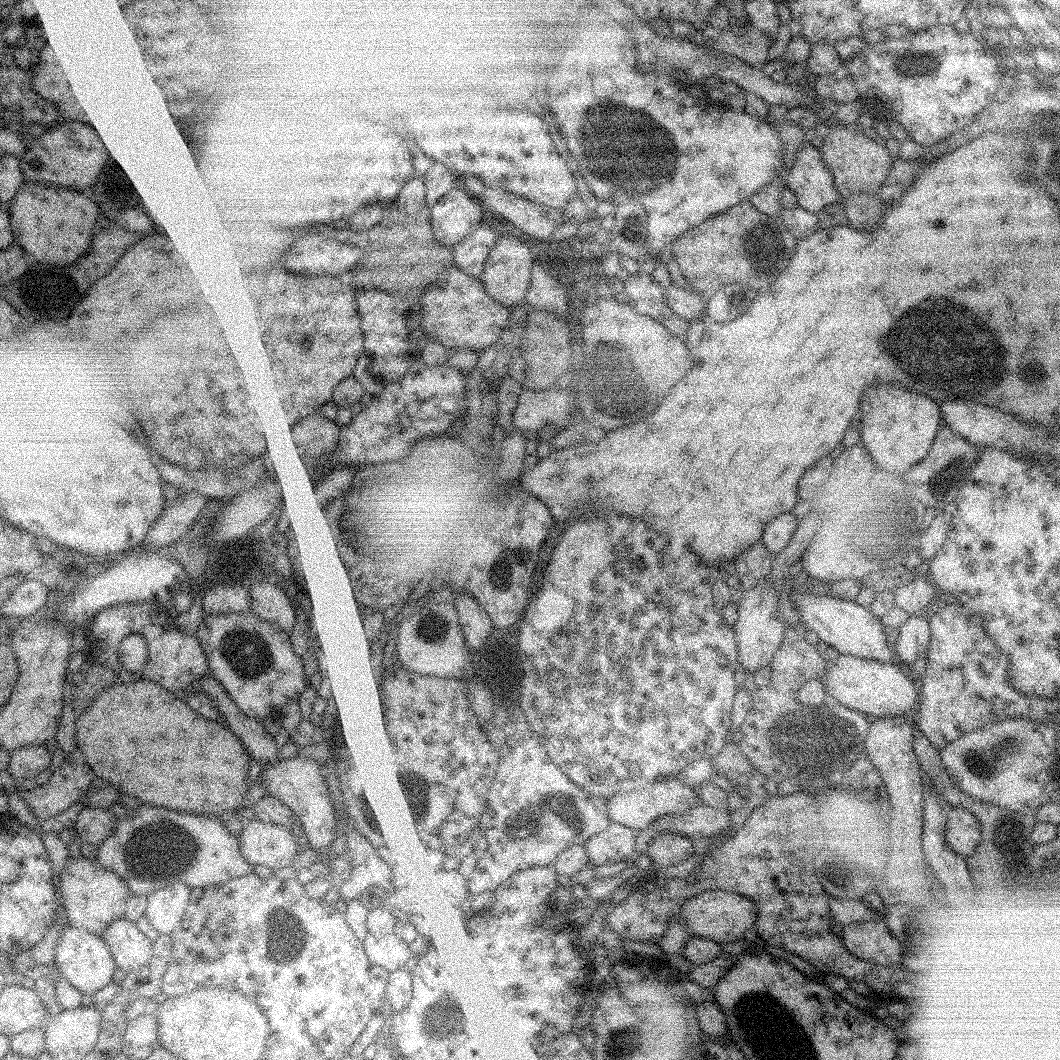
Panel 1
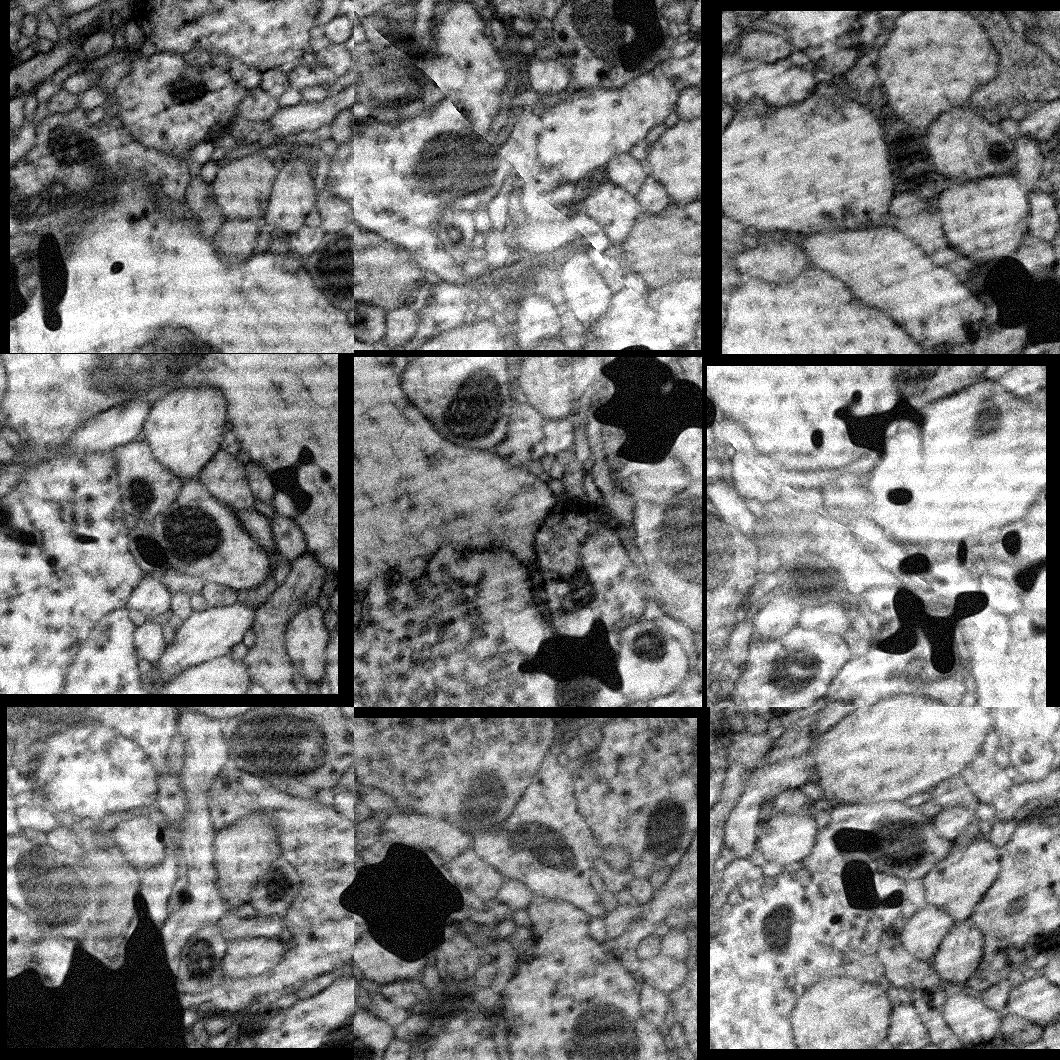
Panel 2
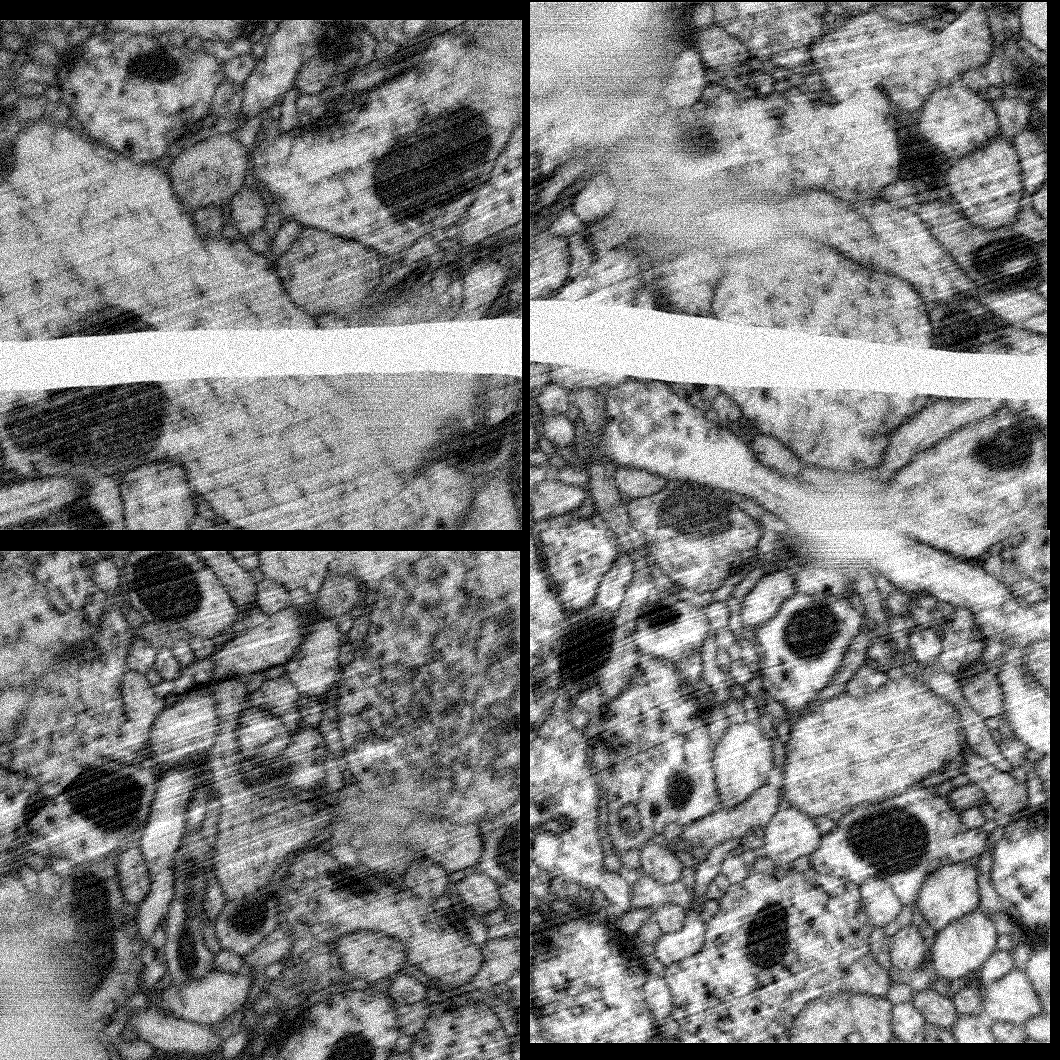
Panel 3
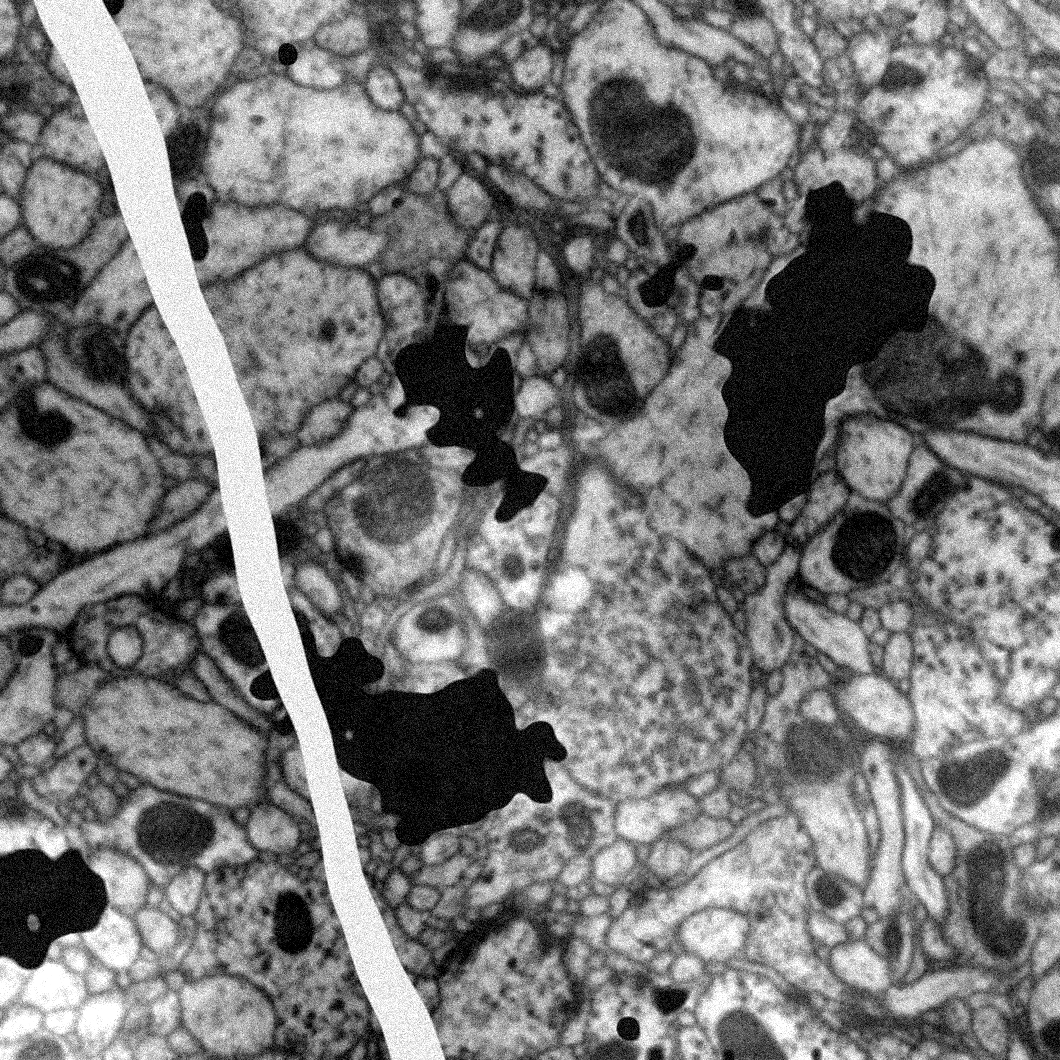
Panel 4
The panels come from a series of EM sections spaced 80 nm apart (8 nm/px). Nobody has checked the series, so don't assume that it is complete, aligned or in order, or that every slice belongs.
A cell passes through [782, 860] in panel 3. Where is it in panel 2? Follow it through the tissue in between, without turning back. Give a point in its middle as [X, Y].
[786, 840]

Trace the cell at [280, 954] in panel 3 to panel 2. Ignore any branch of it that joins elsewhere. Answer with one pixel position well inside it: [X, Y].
[234, 928]

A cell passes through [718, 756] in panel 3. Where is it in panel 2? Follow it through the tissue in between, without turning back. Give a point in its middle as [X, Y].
[769, 780]

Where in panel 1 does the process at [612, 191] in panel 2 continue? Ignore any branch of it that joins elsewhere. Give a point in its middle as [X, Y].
[456, 215]

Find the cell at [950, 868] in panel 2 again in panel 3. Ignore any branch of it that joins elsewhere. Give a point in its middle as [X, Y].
[953, 891]

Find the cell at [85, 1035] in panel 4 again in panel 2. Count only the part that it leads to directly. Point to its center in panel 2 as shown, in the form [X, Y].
[972, 1021]

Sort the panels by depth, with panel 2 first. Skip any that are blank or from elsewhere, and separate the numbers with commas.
2, 1, 4, 3

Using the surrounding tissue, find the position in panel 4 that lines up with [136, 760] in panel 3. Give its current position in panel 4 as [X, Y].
[933, 745]

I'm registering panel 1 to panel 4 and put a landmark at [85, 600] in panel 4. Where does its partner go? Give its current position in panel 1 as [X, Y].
[95, 610]

